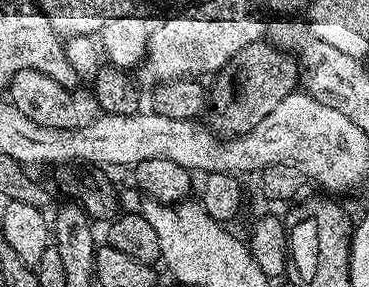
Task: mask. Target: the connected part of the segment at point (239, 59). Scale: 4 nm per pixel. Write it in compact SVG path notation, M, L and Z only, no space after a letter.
M261 41L246 45L246 49L234 56L231 63L215 72L212 81L210 126L217 136L235 139L237 135L250 133L254 125L259 125L285 97L290 97L297 90L300 66L291 55L273 47L271 42Z

